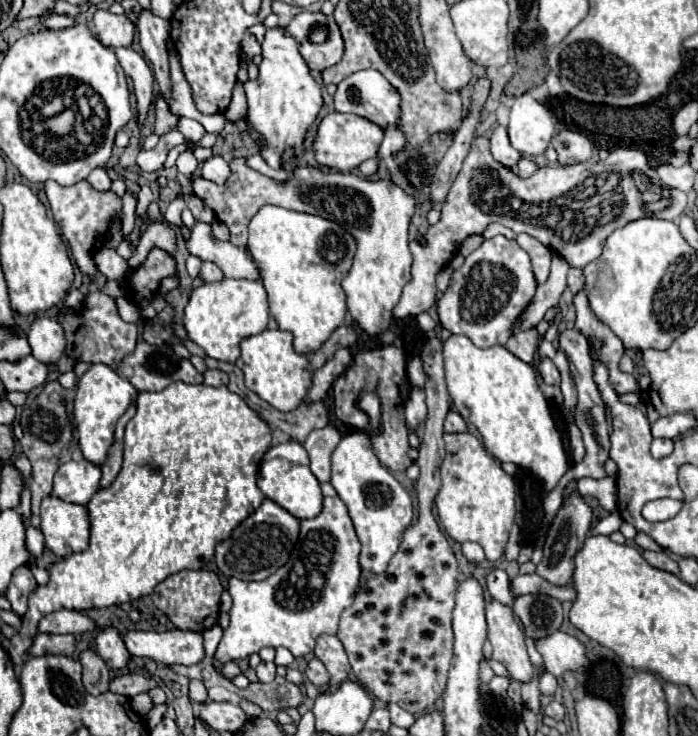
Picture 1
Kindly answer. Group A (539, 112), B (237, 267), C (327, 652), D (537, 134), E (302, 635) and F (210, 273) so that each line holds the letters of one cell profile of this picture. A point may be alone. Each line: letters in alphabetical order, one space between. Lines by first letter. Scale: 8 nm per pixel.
A D
B
C
E
F

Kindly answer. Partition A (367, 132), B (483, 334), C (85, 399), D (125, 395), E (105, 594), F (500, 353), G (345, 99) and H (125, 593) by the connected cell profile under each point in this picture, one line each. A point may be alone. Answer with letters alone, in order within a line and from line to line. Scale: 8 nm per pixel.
A
B
C D
E H
F
G

